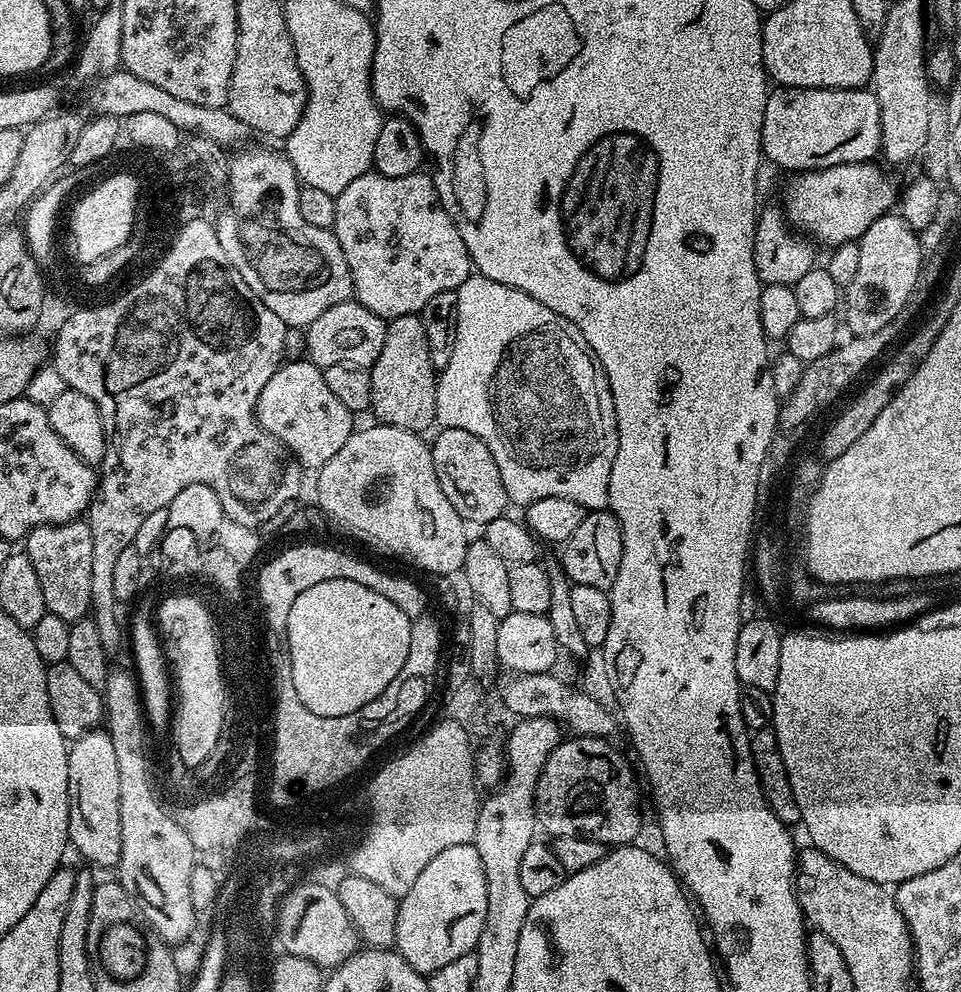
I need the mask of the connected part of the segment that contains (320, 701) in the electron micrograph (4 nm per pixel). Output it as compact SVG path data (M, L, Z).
M346 580L318 582L310 590L302 590L290 606L288 619L288 653L292 663L294 688L300 688L304 704L316 712L352 712L356 704L374 700L402 670L410 653L412 620L394 606L393 602L376 594L367 586Z

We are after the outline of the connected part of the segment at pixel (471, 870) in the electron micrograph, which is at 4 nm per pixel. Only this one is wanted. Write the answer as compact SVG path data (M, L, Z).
M476 845L450 846L438 858L430 858L426 870L414 878L414 886L399 897L396 909L395 951L421 974L442 970L454 958L475 952L482 922L486 922L486 870L482 870Z

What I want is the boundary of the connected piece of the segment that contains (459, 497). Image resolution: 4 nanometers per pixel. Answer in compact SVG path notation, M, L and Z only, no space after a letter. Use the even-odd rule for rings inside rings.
M440 428L437 433L436 441L433 439L430 444L434 474L438 474L442 494L450 498L450 506L454 506L454 510L458 510L469 525L483 526L505 515L509 511L510 501L506 486L502 486L502 474L498 474L498 462L494 462L494 454L490 454L486 442L470 434L470 430Z

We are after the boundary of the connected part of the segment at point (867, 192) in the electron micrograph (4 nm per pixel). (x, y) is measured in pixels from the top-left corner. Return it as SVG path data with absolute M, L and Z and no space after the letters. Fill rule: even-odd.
M869 162L867 164L839 164L829 168L819 168L813 172L797 172L789 175L788 185L784 188L784 201L782 207L784 215L787 216L789 224L797 233L811 238L817 245L825 244L825 249L831 250L859 241L870 226L878 218L889 215L892 208L898 204L898 190L896 194L896 184L892 181L892 176L887 172L887 167L879 168L879 163Z

